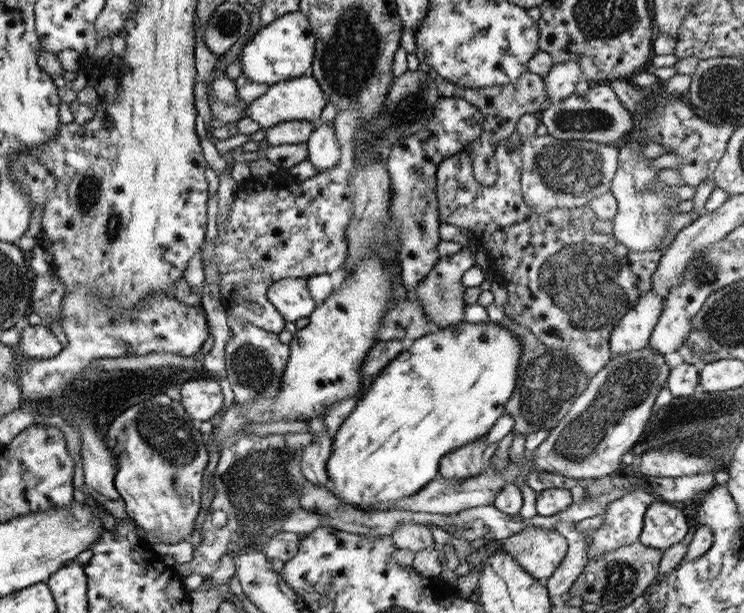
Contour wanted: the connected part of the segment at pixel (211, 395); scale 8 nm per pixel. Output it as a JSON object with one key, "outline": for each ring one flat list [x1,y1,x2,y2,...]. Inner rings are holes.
{"outline":[[193,380,181,386,181,407,190,419,205,422,222,407,223,396,215,380]]}

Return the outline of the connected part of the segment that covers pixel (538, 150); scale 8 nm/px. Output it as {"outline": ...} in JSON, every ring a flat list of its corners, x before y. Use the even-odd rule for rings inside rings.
{"outline":[[536,136,523,139,520,146,520,190,524,202,533,213,567,211,581,208,609,191,618,162,613,145,589,140,555,139]]}

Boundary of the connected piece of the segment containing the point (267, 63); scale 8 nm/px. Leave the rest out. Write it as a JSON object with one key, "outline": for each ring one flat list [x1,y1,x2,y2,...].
{"outline":[[300,10,283,14,273,22,261,26,241,46,240,53,237,55,237,59,241,63,241,75,247,75,253,82,268,85,300,77,311,66,314,46,315,37,308,20,301,14]]}

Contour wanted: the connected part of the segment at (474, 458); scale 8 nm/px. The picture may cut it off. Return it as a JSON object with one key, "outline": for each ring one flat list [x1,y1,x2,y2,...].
{"outline":[[483,435,446,455,441,456,437,476,443,479,466,479,483,470,483,450,487,446]]}

